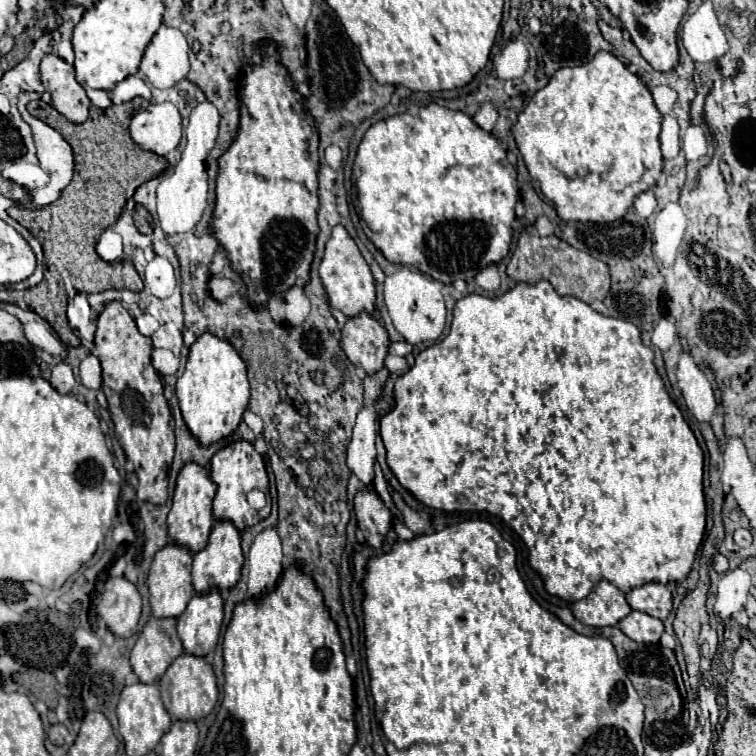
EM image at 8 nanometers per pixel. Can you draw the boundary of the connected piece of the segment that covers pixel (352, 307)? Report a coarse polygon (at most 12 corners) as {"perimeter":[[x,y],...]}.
{"perimeter":[[336,225],[320,263],[330,307],[374,315],[374,277]]}

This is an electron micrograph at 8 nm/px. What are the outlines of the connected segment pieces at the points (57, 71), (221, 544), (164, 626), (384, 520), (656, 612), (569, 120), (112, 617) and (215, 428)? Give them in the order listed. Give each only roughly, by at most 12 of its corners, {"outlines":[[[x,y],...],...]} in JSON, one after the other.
{"outlines":[[[58,55],[40,63],[44,89],[70,121],[88,119],[90,99]],[[216,521],[194,555],[196,593],[232,589],[244,555],[232,521]],[[148,619],[130,653],[154,683],[182,651],[176,619]],[[374,489],[360,491],[354,513],[364,541],[380,549],[392,515]],[[646,583],[626,595],[636,611],[664,621],[672,611],[672,593]],[[610,51],[512,135],[560,219],[612,223],[662,173],[662,115]],[[110,577],[96,609],[116,637],[132,637],[142,599]],[[204,331],[176,395],[202,445],[228,437],[248,407],[246,363]]]}

